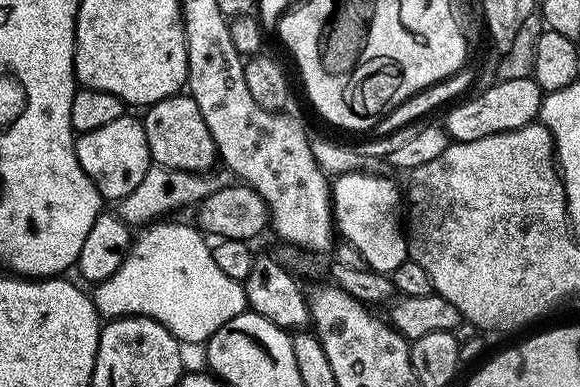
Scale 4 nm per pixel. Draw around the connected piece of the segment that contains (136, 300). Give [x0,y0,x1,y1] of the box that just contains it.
[93,221,248,346]

